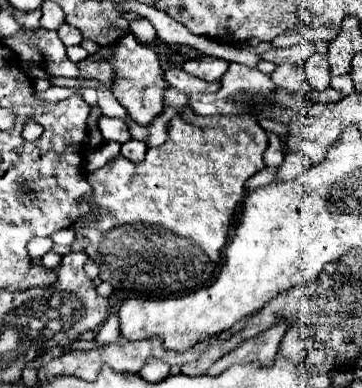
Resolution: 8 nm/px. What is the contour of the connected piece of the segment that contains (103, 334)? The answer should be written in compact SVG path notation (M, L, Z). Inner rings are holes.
M111 315L105 319L105 323L101 325L101 329L95 335L95 341L99 345L109 345L115 343L119 339L119 325L117 325L117 315Z

